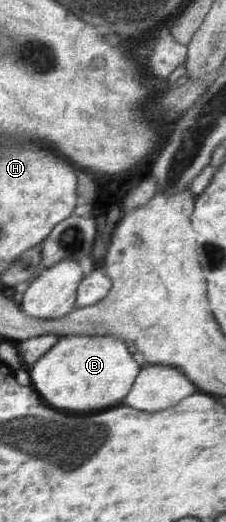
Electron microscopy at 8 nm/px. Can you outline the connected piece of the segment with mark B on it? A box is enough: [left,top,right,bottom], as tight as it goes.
[27,335,141,411]

